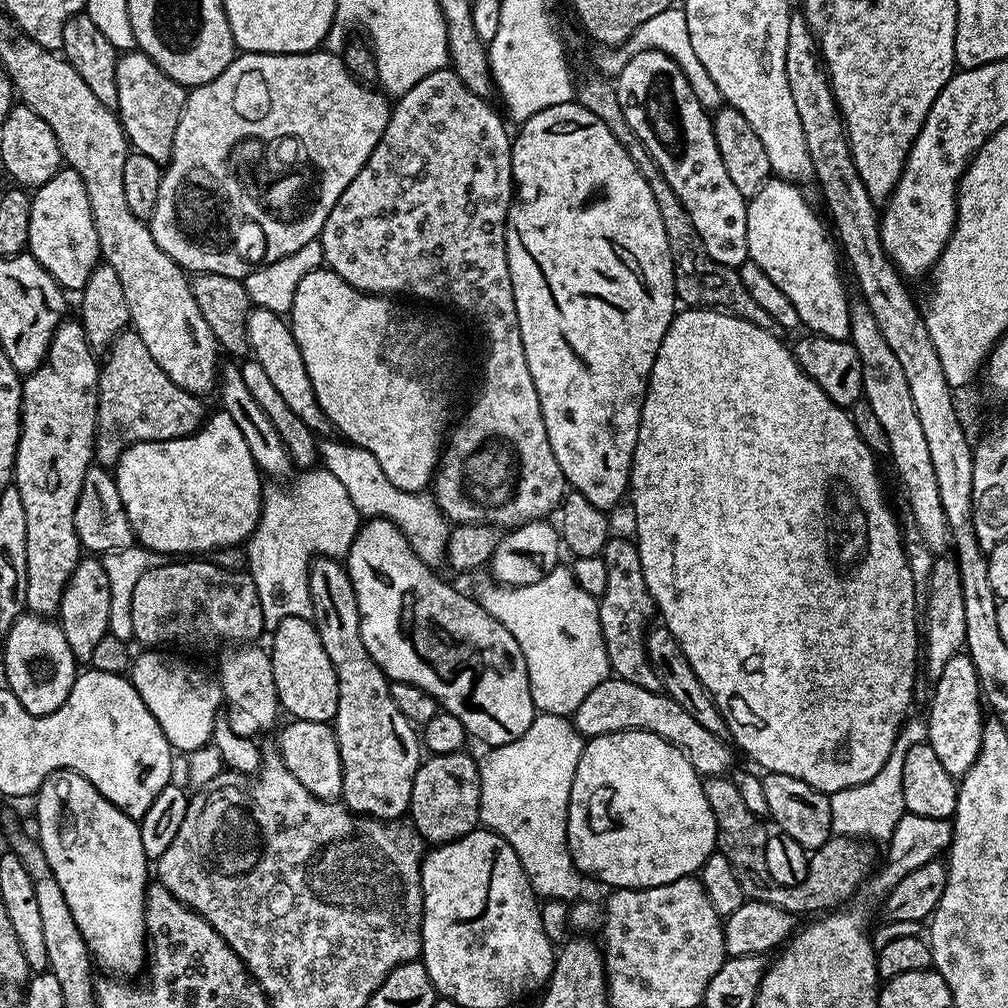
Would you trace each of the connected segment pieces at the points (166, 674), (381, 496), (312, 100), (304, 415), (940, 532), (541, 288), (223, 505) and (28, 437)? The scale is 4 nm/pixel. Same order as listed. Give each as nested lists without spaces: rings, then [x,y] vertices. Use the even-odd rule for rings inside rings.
[[[144,650],[141,656],[131,661],[130,679],[138,690],[142,702],[154,714],[158,726],[166,734],[168,743],[177,753],[189,753],[209,743],[214,730],[214,718],[222,711],[224,692],[219,679],[207,676],[200,668],[167,656],[164,650]]]
[[[336,438],[325,439],[319,445],[318,460],[326,471],[334,474],[338,482],[342,482],[346,494],[350,494],[350,502],[354,502],[354,510],[358,510],[362,518],[394,522],[394,526],[402,530],[414,554],[418,554],[418,558],[422,558],[426,565],[436,566],[439,560],[441,563],[445,559],[450,521],[431,495],[398,490],[398,486],[394,486],[394,482],[386,478],[378,458],[374,458],[370,450],[360,448],[357,444],[341,442]]]
[[[327,50],[285,56],[269,52],[237,55],[218,78],[199,84],[185,97],[172,139],[171,158],[160,175],[158,199],[154,202],[154,214],[148,221],[154,242],[158,242],[161,250],[186,272],[209,272],[237,278],[248,276],[261,264],[278,262],[281,256],[302,250],[306,242],[319,237],[326,218],[330,218],[330,210],[334,210],[334,202],[338,202],[338,198],[342,198],[342,190],[354,182],[358,170],[362,170],[374,146],[378,146],[388,119],[392,117],[389,97],[373,88],[355,80],[350,70],[346,70],[343,59]],[[253,130],[296,132],[296,136],[304,136],[308,148],[312,148],[312,156],[316,156],[316,160],[320,160],[320,168],[324,168],[320,205],[312,211],[312,216],[305,216],[302,222],[290,226],[272,224],[272,220],[268,220],[268,216],[256,208],[256,200],[248,200],[244,184],[240,184],[232,172],[228,172],[224,156],[228,156],[228,148],[232,148],[232,135],[245,135]]]
[[[253,307],[248,313],[246,334],[251,355],[261,364],[286,406],[306,424],[311,433],[320,438],[331,437],[334,432],[332,423],[326,418],[322,406],[318,406],[314,386],[310,386],[310,376],[306,374],[306,362],[302,362],[298,342],[294,342],[291,323],[279,312]]]
[[[860,298],[853,299],[850,304],[850,339],[858,350],[858,358],[862,358],[863,399],[870,402],[878,423],[890,441],[887,455],[892,459],[896,472],[900,475],[900,484],[908,495],[906,507],[912,512],[912,521],[918,526],[924,544],[933,553],[940,554],[950,544],[950,533],[946,514],[942,510],[942,498],[938,498],[938,478],[934,478],[934,462],[930,462],[930,450],[926,446],[926,437],[922,426],[918,423],[918,414],[914,411],[914,398],[910,394],[910,386],[906,383],[906,373],[898,363],[894,350],[890,350],[886,338],[882,338],[882,330],[878,330],[878,321],[870,312],[870,306]]]
[[[569,102],[550,106],[519,125],[517,132],[520,133],[517,136],[515,133],[512,140],[514,195],[512,204],[508,207],[504,233],[510,282],[514,286],[514,306],[518,310],[518,330],[522,334],[522,346],[526,350],[526,366],[530,370],[530,378],[534,378],[534,390],[538,390],[542,418],[546,422],[546,434],[550,438],[550,450],[554,450],[554,458],[558,458],[558,466],[565,481],[575,491],[580,492],[586,502],[594,502],[594,506],[612,510],[623,496],[625,499],[630,488],[632,455],[640,429],[640,407],[644,404],[644,395],[648,393],[648,379],[652,373],[654,358],[678,311],[674,266],[666,238],[666,226],[662,226],[662,214],[658,214],[658,202],[654,202],[654,194],[650,194],[646,178],[638,174],[638,166],[634,166],[630,154],[622,150],[622,142],[618,142],[618,138],[614,138],[614,134],[606,130],[606,122],[594,118],[594,114],[590,114],[590,110],[586,110],[581,104]]]
[[[216,410],[213,416],[211,413],[205,419],[200,431],[191,436],[183,436],[173,440],[138,442],[134,446],[130,446],[114,465],[114,475],[116,478],[116,494],[122,498],[126,518],[130,522],[132,535],[138,541],[139,547],[147,548],[149,553],[152,554],[161,552],[164,555],[161,557],[164,558],[184,558],[189,554],[208,554],[204,552],[212,552],[215,548],[232,548],[235,544],[243,545],[260,521],[260,506],[262,503],[262,483],[260,484],[260,480],[262,481],[262,473],[256,467],[254,458],[250,454],[250,446],[246,446],[246,438],[242,438],[242,430],[238,430],[238,426],[234,426],[233,420],[230,419],[230,414],[226,414],[222,410]]]
[[[76,318],[61,320],[48,353],[38,370],[23,377],[22,406],[20,407],[20,437],[16,447],[14,487],[22,494],[26,510],[26,602],[27,611],[34,616],[55,617],[68,580],[74,574],[76,563],[82,559],[80,539],[74,526],[74,510],[78,494],[86,478],[86,470],[93,467],[96,455],[96,415],[98,414],[98,382],[100,364],[84,333],[84,325]]]

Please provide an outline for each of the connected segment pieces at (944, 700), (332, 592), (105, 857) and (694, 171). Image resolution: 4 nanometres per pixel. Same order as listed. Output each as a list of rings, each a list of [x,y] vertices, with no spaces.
[[[966,654],[950,658],[950,662],[946,662],[946,667],[942,669],[942,678],[934,681],[933,688],[936,689],[932,692],[932,709],[926,712],[928,722],[926,742],[932,747],[934,754],[938,754],[942,766],[946,766],[951,776],[963,778],[978,758],[986,719],[986,708],[982,703],[974,662]]]
[[[322,556],[313,559],[308,568],[308,585],[310,586],[310,617],[322,638],[322,647],[330,657],[330,666],[338,674],[338,710],[334,727],[338,754],[342,758],[342,803],[350,812],[361,816],[370,816],[374,820],[399,820],[407,813],[410,802],[410,790],[414,786],[414,774],[422,763],[422,740],[417,729],[398,710],[394,698],[390,698],[389,679],[384,671],[370,658],[366,642],[362,642],[358,602],[354,586],[348,577],[348,569],[339,559]]]
[[[55,772],[42,782],[39,792],[35,793],[36,800],[36,828],[42,850],[46,854],[46,862],[50,862],[50,870],[54,878],[58,878],[58,887],[62,889],[62,898],[66,898],[66,906],[70,906],[70,914],[74,914],[74,922],[78,922],[78,930],[86,942],[89,952],[97,969],[105,968],[105,973],[116,978],[128,978],[124,976],[141,975],[146,964],[146,933],[144,931],[144,895],[150,883],[150,861],[142,850],[142,838],[140,837],[140,825],[130,819],[125,812],[118,810],[106,797],[99,792],[94,785],[84,776],[76,772]]]
[[[642,50],[628,58],[624,69],[614,80],[618,94],[618,106],[622,106],[622,114],[626,114],[626,122],[630,122],[630,130],[642,138],[646,150],[658,162],[662,174],[666,174],[666,182],[674,186],[674,194],[686,206],[686,214],[690,214],[690,222],[694,230],[702,238],[706,246],[706,254],[714,258],[714,262],[722,262],[726,266],[739,269],[748,259],[748,243],[746,242],[746,214],[748,200],[734,186],[730,174],[726,174],[726,165],[722,162],[722,154],[718,150],[718,142],[714,138],[714,126],[709,109],[694,98],[694,90],[690,90],[690,82],[686,82],[686,74],[666,54],[658,50]]]

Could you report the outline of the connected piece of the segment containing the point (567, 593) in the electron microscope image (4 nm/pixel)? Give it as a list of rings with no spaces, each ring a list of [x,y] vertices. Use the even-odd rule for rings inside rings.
[[[557,566],[546,578],[517,588],[485,578],[477,582],[474,599],[514,634],[514,642],[518,642],[518,650],[526,658],[526,674],[537,713],[571,717],[582,706],[586,694],[609,679],[599,599],[578,586],[571,567]]]

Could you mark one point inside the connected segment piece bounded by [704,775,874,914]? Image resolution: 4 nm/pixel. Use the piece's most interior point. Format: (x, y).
(843, 864)

